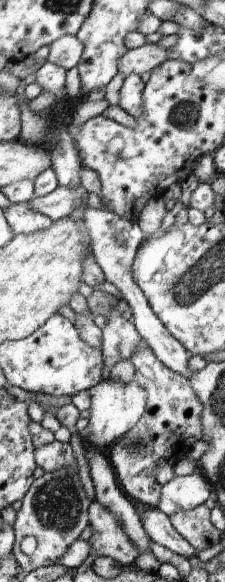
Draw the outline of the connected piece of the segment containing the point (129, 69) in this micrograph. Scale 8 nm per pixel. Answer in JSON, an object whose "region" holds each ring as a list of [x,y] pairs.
{"region":[[[148,43],[140,48],[128,49],[127,54],[121,59],[118,74],[122,80],[132,74],[140,76],[144,72],[151,72],[167,59],[168,50],[154,43]]]}

